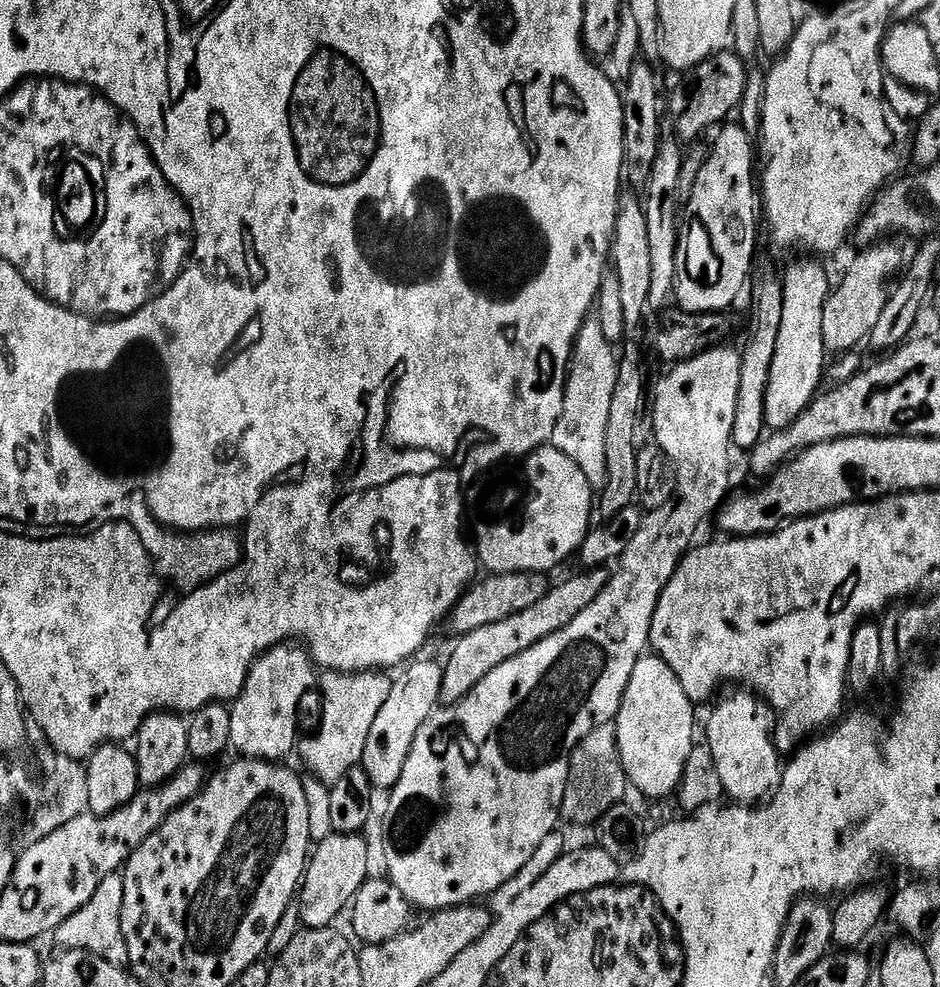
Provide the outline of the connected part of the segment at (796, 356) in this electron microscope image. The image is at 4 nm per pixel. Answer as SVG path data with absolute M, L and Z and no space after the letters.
M800 258L783 273L784 301L782 302L782 326L778 330L778 346L774 350L774 362L770 366L770 382L766 386L766 425L779 430L790 426L812 405L821 391L820 379L824 376L826 349L822 342L822 314L830 295L828 272L816 258Z

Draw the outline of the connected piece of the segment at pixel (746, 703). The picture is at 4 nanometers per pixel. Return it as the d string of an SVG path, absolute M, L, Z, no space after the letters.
M736 690L712 712L708 720L706 746L714 754L718 778L725 793L744 806L764 802L780 787L782 756L776 751L774 729L776 716L763 700L751 691Z

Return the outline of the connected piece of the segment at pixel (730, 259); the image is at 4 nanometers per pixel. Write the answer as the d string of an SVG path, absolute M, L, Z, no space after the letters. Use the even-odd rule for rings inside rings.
M728 122L719 129L720 137L717 138L713 144L710 144L710 151L708 153L708 160L702 166L702 172L698 174L697 181L694 182L692 196L686 201L686 227L683 229L682 244L680 250L680 258L676 261L676 291L674 293L675 303L683 312L689 313L705 313L705 312L724 312L731 309L731 304L735 302L740 296L740 291L745 291L746 285L749 283L753 261L758 255L756 249L756 216L758 220L758 180L752 177L752 144L754 144L753 137L746 134L746 130L741 128L739 123Z

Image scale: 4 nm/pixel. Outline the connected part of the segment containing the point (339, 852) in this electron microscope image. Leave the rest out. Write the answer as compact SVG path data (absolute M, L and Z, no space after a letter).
M333 834L315 845L304 870L302 887L298 892L302 924L305 929L326 928L338 914L356 899L356 893L369 879L370 851L365 837L360 834Z

